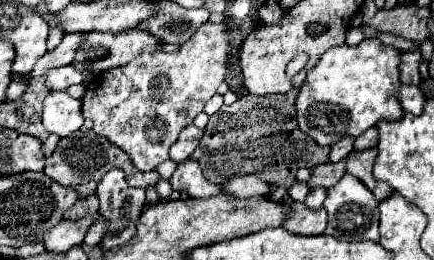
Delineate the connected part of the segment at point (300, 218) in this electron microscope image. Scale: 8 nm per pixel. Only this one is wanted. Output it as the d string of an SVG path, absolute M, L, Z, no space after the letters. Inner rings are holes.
M289 195L281 199L291 207L289 217L283 221L283 229L293 235L321 235L327 227L327 211L325 209L309 209L305 203L293 201Z

